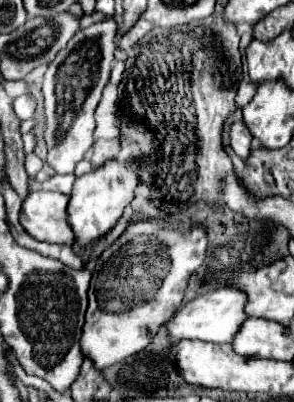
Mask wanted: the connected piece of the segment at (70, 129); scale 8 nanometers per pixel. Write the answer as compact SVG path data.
M106 19L98 21L86 29L80 29L70 43L58 51L56 59L48 65L44 73L44 111L46 111L46 145L48 145L48 163L60 175L74 171L76 163L86 157L94 145L96 129L96 107L102 99L102 91L108 83L110 69L114 63L114 35L116 21Z

